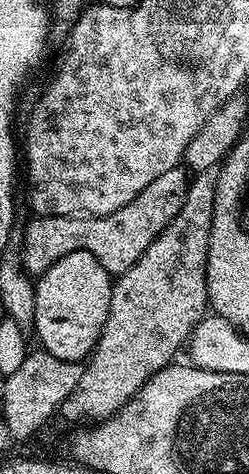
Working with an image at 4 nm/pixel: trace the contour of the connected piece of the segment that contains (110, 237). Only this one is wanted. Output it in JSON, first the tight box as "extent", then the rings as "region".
{"extent":[23,166,188,277],"region":[[[177,166],[169,169],[169,173],[161,173],[157,181],[149,181],[149,185],[145,185],[145,189],[129,201],[129,205],[121,205],[121,209],[108,215],[44,215],[32,218],[32,223],[23,231],[23,270],[32,277],[38,277],[61,261],[61,257],[84,251],[93,253],[112,277],[124,275],[137,257],[149,249],[161,229],[177,217],[177,209],[181,209],[181,201],[185,201],[188,182],[188,172]]]}

